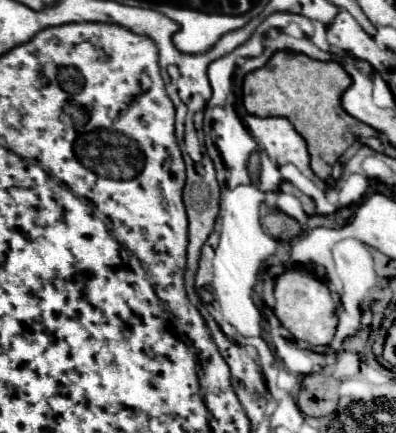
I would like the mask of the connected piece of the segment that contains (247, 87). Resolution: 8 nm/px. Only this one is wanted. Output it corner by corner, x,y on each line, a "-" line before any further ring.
278,51
272,55
272,59
266,63
266,67
256,69
252,73
248,73
244,77
244,107
248,113
258,115
258,117
286,117
296,131
304,137
306,145
308,145
308,153
310,153
310,167
312,171
322,177
328,179
328,175
332,173
332,167
336,165
336,161
340,159
340,155
352,145
352,141
364,137
380,137
380,133
368,125
364,125
362,121
354,119
352,115
348,115
342,105
342,93
352,85
352,77
334,61
316,61
310,59
308,55
302,53
292,53
292,51

